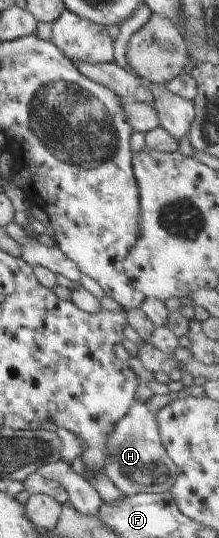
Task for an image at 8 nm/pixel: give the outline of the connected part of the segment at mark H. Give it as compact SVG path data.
M134 401L129 413L115 424L105 451L109 458L104 463L104 473L124 496L168 493L176 482L177 466L162 446L156 413L149 411L143 401Z

